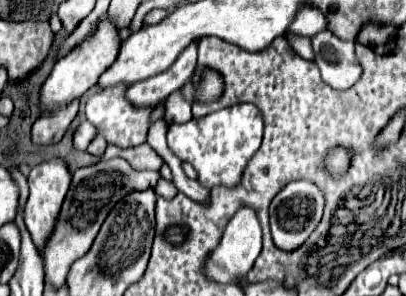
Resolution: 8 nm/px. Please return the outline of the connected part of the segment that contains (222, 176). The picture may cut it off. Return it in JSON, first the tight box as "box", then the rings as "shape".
{"box":[168,104,264,188],"shape":[[[236,104],[236,106],[224,108],[224,110],[212,112],[204,118],[192,118],[186,124],[170,124],[168,126],[168,146],[182,162],[190,162],[194,166],[194,170],[198,172],[198,182],[202,186],[206,186],[206,188],[214,188],[218,184],[236,186],[240,182],[244,166],[260,148],[262,130],[264,130],[264,120],[262,120],[262,112],[256,106],[254,104]]]}

